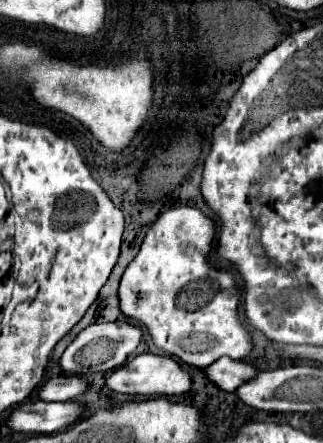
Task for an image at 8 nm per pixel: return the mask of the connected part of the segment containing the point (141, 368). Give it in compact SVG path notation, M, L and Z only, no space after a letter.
M142 353L142 355L132 357L122 367L110 371L106 385L118 393L128 393L128 395L180 395L180 393L190 391L192 377L176 359L168 355Z

